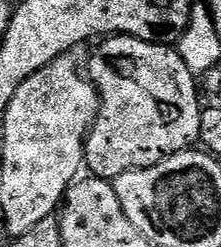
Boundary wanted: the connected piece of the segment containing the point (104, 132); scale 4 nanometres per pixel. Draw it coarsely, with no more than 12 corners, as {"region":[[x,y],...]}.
{"region":[[112,35],[86,76],[94,177],[199,142],[197,74],[172,45]]}

